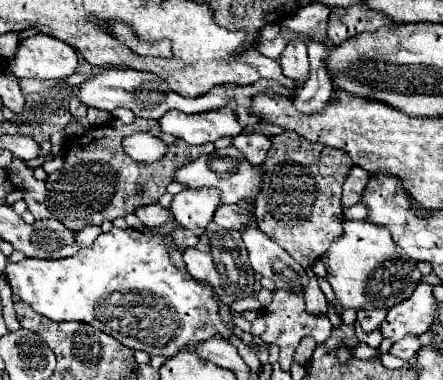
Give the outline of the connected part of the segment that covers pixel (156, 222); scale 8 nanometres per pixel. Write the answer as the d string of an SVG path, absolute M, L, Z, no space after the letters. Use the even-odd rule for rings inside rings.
M148 205L148 207L136 209L136 217L138 217L146 227L162 227L164 223L168 223L168 221L172 219L172 211L170 211L170 207Z

